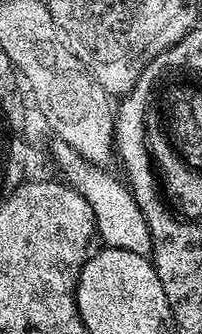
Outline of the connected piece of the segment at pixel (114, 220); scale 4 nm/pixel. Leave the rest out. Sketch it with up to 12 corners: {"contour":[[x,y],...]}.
{"contour":[[55,142],[63,180],[92,205],[97,238],[150,255],[140,205],[121,178]]}

